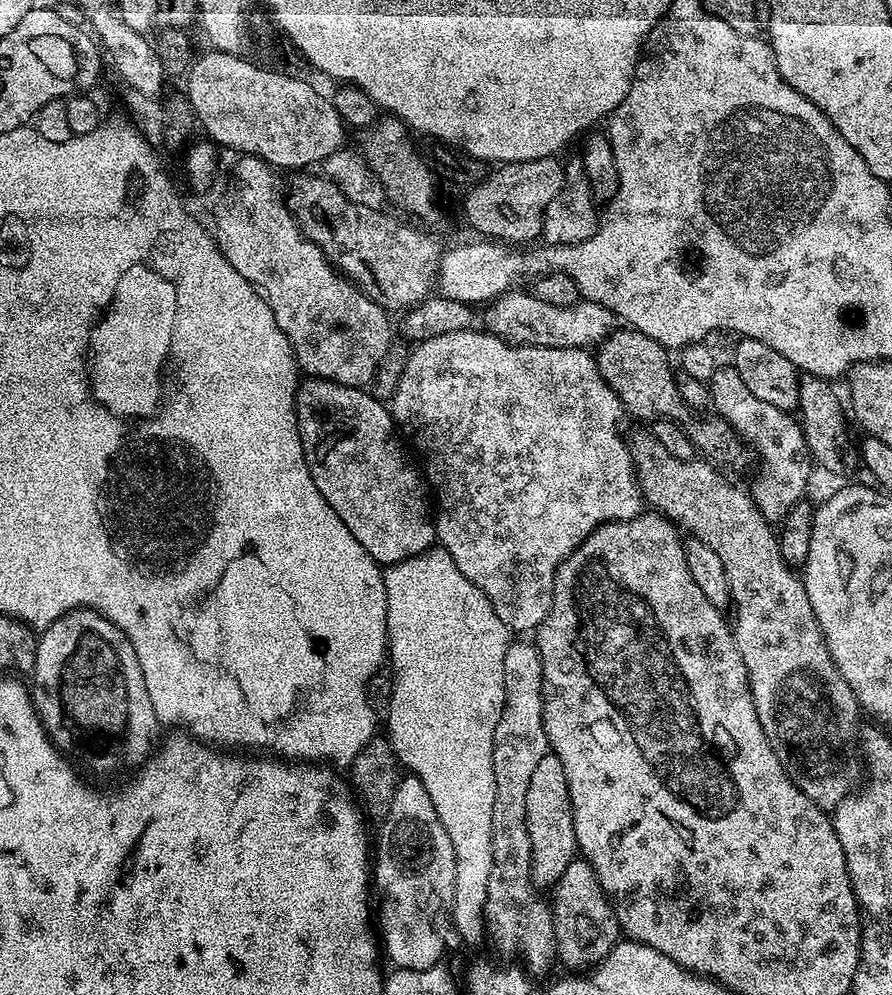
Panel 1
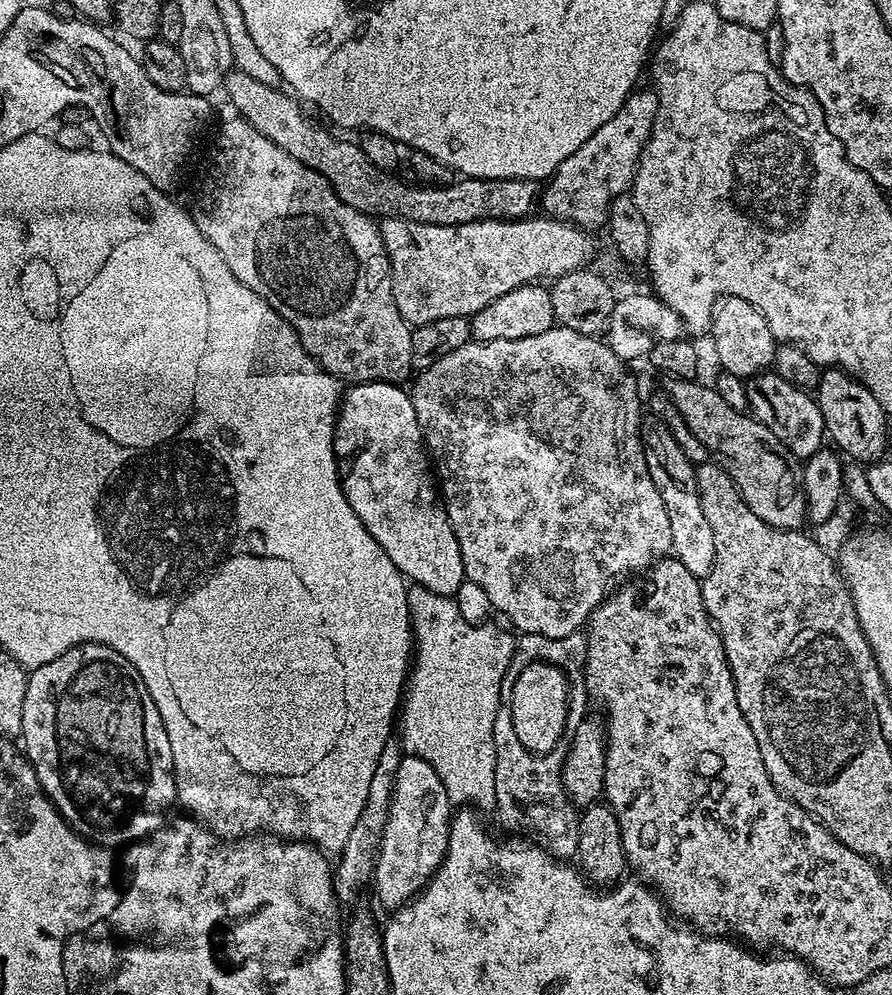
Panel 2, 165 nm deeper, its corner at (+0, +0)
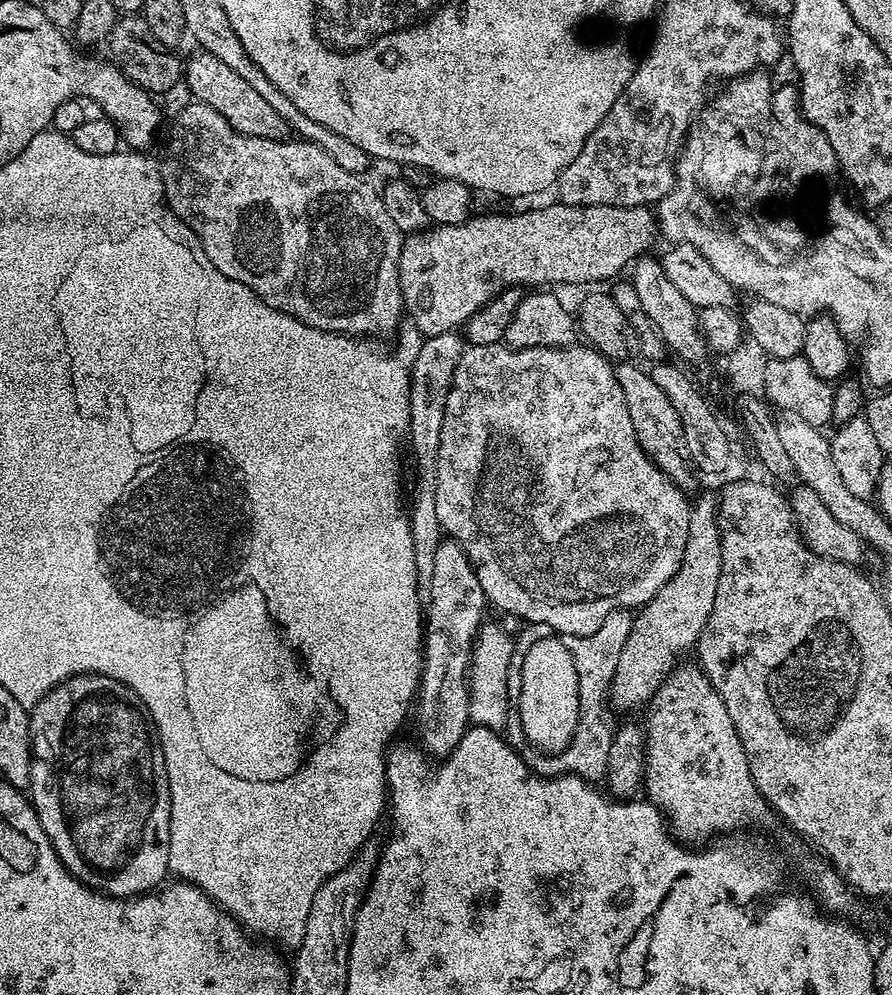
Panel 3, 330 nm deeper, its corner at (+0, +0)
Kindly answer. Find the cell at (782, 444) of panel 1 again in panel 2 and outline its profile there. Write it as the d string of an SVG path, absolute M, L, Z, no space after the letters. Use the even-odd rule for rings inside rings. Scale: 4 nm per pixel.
M765 370L758 376L747 377L744 388L751 415L755 416L762 426L766 426L770 434L778 437L781 445L793 457L796 455L807 458L822 448L826 440L824 419L815 399L805 389L780 378L773 370Z

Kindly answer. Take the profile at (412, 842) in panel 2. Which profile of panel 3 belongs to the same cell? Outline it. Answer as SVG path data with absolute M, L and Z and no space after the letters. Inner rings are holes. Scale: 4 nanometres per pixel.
M451 538L441 539L434 553L434 582L430 582L430 598L426 601L426 625L424 627L424 666L420 669L418 699L414 704L414 720L420 723L420 740L423 751L432 758L447 758L470 727L468 719L468 665L472 662L472 645L480 625L485 623L484 591L478 582L478 574L466 558L462 546Z

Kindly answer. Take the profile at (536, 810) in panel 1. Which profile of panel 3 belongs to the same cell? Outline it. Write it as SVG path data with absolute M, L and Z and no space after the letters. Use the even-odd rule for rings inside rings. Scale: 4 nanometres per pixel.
M715 491L704 492L691 501L690 530L686 534L682 562L674 570L674 578L633 615L630 634L620 648L610 693L613 709L647 705L660 683L677 667L679 656L687 648L695 649L710 618L710 610L714 610L714 594L718 594L718 578L722 574L720 528L716 525L719 505Z

